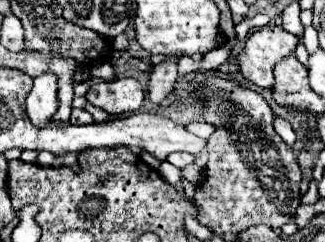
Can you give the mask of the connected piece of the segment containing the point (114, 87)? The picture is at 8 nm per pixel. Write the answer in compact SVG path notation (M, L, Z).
M123 78L115 82L93 84L85 98L107 114L123 114L139 110L143 102L143 90L135 78Z

